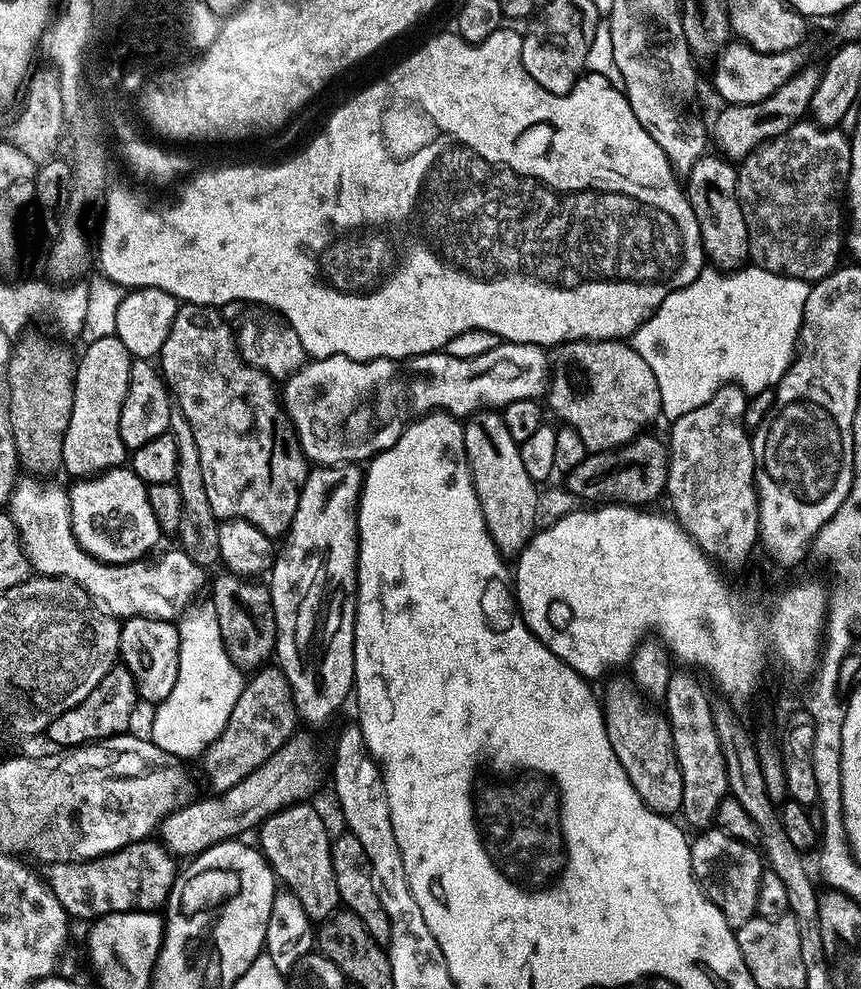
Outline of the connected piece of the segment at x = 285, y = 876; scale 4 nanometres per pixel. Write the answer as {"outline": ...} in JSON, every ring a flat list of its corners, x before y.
{"outline":[[297,802,265,817,258,825,258,847,277,881,292,892,298,902,302,902,302,910,306,910,309,920,322,922,341,907,341,902,332,865,333,837,328,836,328,828,319,810,310,805,308,802]]}

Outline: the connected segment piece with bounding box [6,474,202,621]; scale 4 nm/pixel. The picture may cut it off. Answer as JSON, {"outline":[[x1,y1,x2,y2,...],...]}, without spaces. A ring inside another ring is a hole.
{"outline":[[21,475,16,480,6,500,6,512,20,534,20,545,24,548,24,555,33,573,76,584,105,616,145,616,173,621,183,613,193,599,191,596,195,594,202,574,202,568,189,560,185,552,173,546,156,561,141,558,128,564,104,564,90,555,74,538,67,491,51,484,48,481,51,479,27,475]]}

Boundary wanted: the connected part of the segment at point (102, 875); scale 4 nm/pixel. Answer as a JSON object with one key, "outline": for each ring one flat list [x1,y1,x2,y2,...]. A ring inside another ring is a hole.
{"outline":[[139,840,96,860,51,864,46,879,73,919,93,921,110,912,155,911,167,901,178,874,175,861,159,841]]}

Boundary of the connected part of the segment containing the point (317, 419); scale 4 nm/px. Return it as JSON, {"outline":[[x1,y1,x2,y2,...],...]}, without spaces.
{"outline":[[502,342,486,354,478,354,478,358,454,358,443,350,427,352,403,362,327,356,321,360,309,359,283,381,282,409,292,425,305,460,316,466,356,464,367,462,379,452,394,446,409,423,412,411,427,414,439,410,450,416,467,418,481,406,503,406,519,400,537,399,545,391,549,379,550,356,539,344]]}

